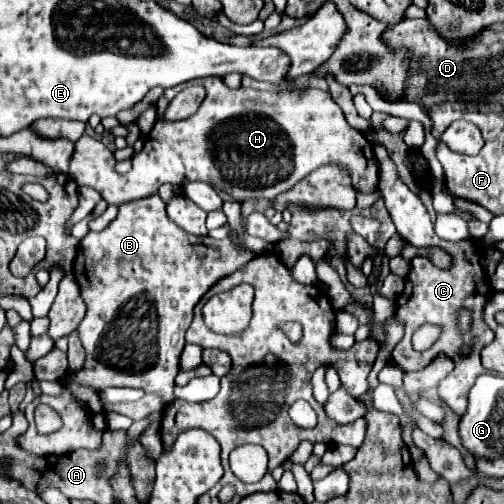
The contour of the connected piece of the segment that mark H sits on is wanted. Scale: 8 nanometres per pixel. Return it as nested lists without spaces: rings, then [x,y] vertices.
[[[206,77],[206,79],[188,81],[165,90],[157,102],[158,114],[163,115],[171,100],[191,84],[202,85],[208,89],[200,109],[182,121],[158,119],[154,129],[148,133],[142,151],[134,157],[130,173],[118,175],[114,171],[116,159],[112,151],[102,141],[90,135],[82,135],[78,141],[74,141],[74,157],[70,159],[68,175],[76,177],[76,183],[80,187],[88,185],[100,191],[102,199],[110,205],[122,205],[126,201],[150,197],[164,183],[182,187],[188,181],[204,181],[204,183],[210,183],[212,187],[222,187],[222,191],[228,193],[238,203],[244,203],[248,199],[258,199],[258,197],[276,197],[292,189],[298,181],[302,181],[306,175],[310,175],[314,169],[326,163],[340,163],[342,167],[350,169],[350,173],[354,175],[356,193],[378,191],[380,171],[378,171],[378,161],[372,151],[372,145],[360,131],[348,125],[342,109],[334,103],[328,91],[308,89],[304,93],[286,93],[286,91],[228,89],[220,77]]]

